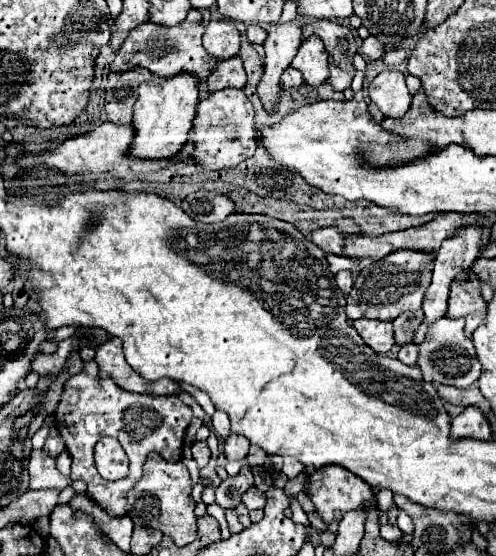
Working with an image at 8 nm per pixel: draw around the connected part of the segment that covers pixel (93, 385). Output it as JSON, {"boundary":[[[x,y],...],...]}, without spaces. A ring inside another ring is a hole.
{"boundary":[[[94,360],[86,362],[80,374],[74,374],[64,384],[64,392],[54,412],[56,426],[66,442],[66,448],[72,456],[72,478],[84,480],[88,484],[88,496],[104,508],[110,516],[126,514],[126,494],[142,478],[142,466],[150,452],[162,454],[170,462],[182,460],[182,444],[186,428],[192,420],[192,410],[178,396],[152,396],[152,394],[132,394],[120,390],[110,378],[98,378],[98,366]],[[134,416],[134,422],[132,422]],[[112,436],[118,438],[122,448],[130,458],[130,476],[122,482],[106,482],[94,466],[94,446],[100,438]]]}

